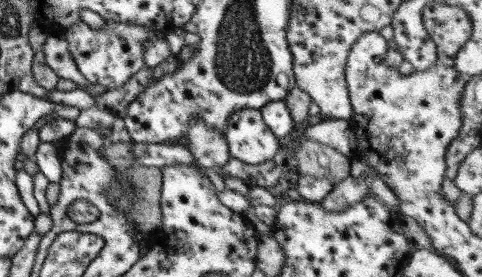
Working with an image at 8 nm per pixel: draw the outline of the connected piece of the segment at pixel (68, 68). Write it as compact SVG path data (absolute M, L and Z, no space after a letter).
M47 34L42 45L46 64L63 79L69 79L76 85L85 87L88 81L81 75L68 52L66 40L61 35Z

